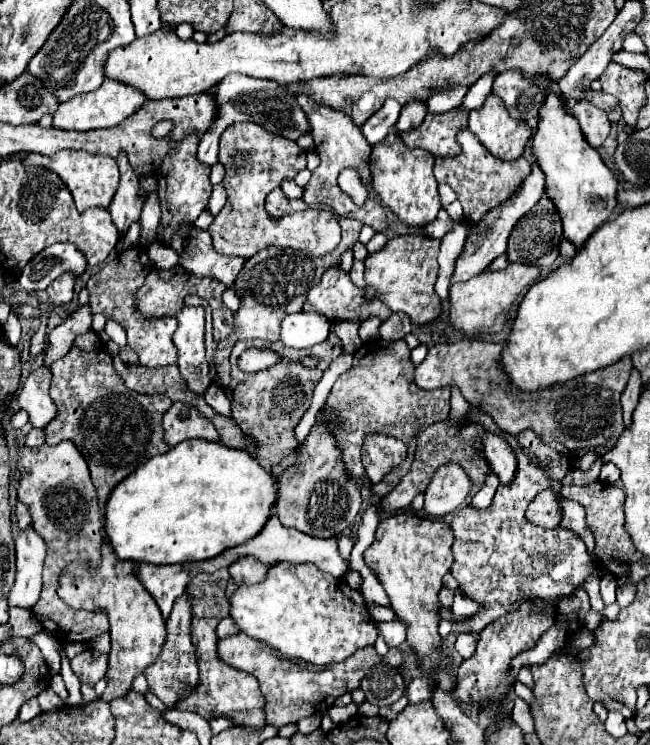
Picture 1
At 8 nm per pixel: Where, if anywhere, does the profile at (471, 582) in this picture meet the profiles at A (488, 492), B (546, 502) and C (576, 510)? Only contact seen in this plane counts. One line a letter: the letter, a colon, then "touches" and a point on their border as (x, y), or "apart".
A: touches (486, 506)
B: touches (536, 524)
C: touches (579, 538)

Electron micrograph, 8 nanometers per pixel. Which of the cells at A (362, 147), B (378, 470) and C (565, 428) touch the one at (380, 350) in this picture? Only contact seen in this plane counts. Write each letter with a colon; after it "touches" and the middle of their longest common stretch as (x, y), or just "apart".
A: apart
B: touches (361, 449)
C: touches (425, 388)

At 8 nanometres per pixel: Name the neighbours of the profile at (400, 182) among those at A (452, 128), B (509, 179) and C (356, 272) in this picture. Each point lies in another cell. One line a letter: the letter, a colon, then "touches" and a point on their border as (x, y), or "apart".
A: touches (416, 147)
B: touches (433, 172)
C: apart

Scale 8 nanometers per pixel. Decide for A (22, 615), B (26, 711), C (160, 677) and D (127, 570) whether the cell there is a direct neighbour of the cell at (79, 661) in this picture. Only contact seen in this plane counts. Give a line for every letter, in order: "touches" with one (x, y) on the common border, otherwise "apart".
A: apart
B: apart
C: apart
D: touches (107, 666)

